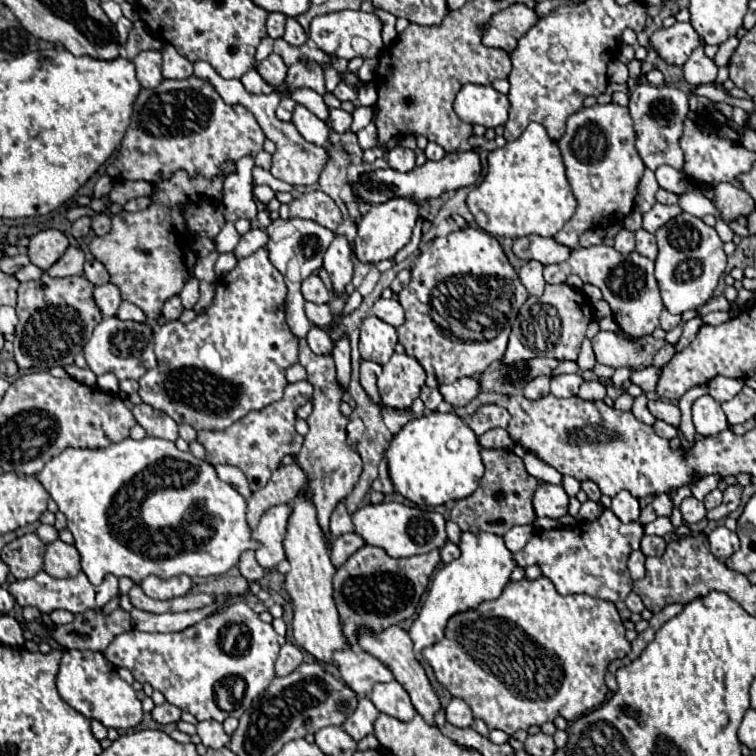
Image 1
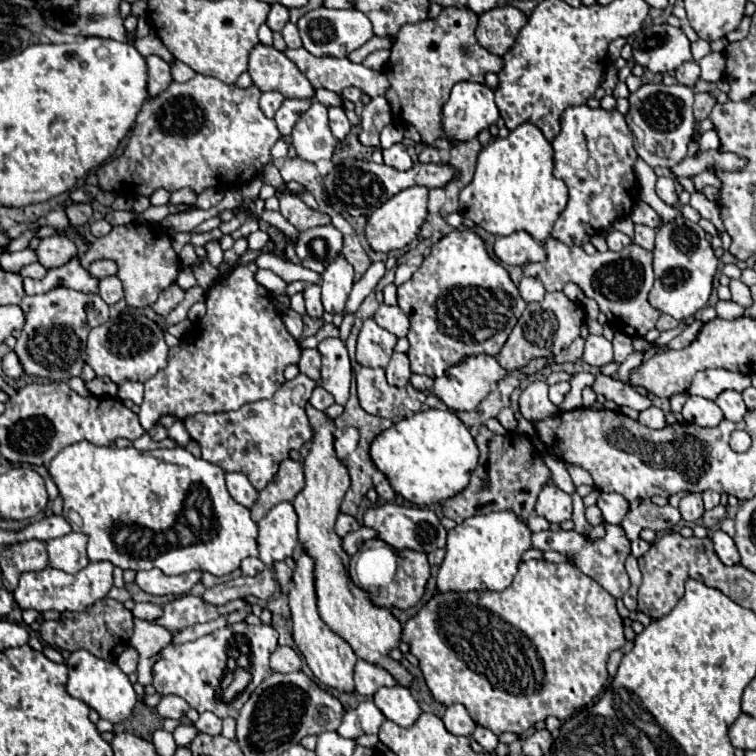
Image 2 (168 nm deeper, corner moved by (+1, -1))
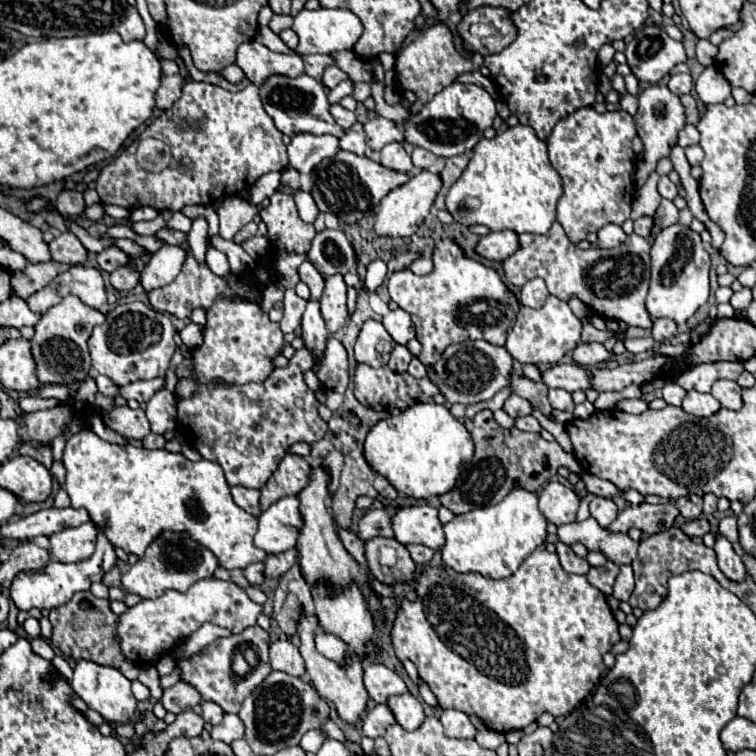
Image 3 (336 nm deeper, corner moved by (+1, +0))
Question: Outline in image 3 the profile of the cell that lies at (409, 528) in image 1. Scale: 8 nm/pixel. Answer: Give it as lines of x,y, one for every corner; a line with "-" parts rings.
412,505
402,507
392,517
394,537
402,545
420,543
430,549
440,549
444,545
442,523
438,521
438,511
432,505

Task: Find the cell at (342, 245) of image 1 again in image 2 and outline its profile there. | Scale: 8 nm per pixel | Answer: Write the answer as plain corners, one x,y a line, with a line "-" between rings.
338,256
326,268
326,272
322,274
322,280
320,280
322,304
324,304
326,312
330,312
330,314
344,312
348,294
352,290
352,278
354,278
354,270
346,262
344,256

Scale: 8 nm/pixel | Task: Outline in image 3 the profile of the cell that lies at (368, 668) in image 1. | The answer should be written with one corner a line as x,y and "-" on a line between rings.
364,663
364,687
376,703
386,703
386,697
406,693
406,683
382,663

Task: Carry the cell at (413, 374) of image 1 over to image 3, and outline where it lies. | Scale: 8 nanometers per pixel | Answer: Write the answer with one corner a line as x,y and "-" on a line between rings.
394,345
392,355
390,355
390,361
388,361
388,367
394,373
404,373
408,369
410,361
412,361
412,353
406,347
402,347
402,345

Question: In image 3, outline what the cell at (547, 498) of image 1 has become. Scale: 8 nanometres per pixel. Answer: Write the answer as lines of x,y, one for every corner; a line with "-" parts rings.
548,483
540,491
538,499
540,499
540,513
554,525
572,523
576,519
580,501
570,487
562,483

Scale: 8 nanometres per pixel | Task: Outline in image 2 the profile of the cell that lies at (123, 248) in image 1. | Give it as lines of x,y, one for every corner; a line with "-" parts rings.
128,224
128,226
114,226
110,234
96,238
88,252
80,258
82,266
88,268
94,260
114,260
118,264
118,278
124,284
124,298
128,306
144,308
152,306
162,290
166,290
172,282
176,282
180,260
178,254
172,250
170,236
160,226
140,226
140,224

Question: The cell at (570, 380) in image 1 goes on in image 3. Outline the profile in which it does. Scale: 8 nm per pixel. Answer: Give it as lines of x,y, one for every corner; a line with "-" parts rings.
550,389
548,391
548,401
554,409
562,409
562,411
574,411
574,401
572,401
572,393
566,393
566,389

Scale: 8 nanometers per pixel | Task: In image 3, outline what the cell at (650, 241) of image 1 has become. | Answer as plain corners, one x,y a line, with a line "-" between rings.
640,217
634,221
634,233
638,233
640,237
650,237
652,231
652,217

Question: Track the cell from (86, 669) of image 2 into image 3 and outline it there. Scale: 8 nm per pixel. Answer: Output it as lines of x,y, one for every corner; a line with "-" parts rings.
80,659
74,667
74,677
70,681
70,687
74,693
86,701
86,705
94,711
98,711
108,723
128,723
130,717
136,711
136,699
130,691
130,681
116,669
116,667
106,667
98,665
94,661

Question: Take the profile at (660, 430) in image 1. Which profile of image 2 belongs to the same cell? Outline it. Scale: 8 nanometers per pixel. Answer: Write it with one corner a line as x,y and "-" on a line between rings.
650,406
646,410
642,410
638,414
638,422
648,426
648,428
664,428
666,426
666,420
664,420
664,412
656,406

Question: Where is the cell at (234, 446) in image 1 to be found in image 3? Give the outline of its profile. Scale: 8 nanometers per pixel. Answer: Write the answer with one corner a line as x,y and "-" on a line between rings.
302,347
290,359
290,365
286,369
276,367
274,373
264,383
234,385
234,387
202,385
202,389
198,389
198,397
178,401
176,429
190,447
196,447
196,451
204,459
218,463
224,469
228,485
244,485
250,489
260,489
268,481
268,477
276,471
280,459
288,453
290,445
298,441
306,441
306,443
320,441
328,429
326,421
322,421
322,417
318,415
316,397
304,381
304,373
310,371
314,363
316,363
316,355
310,349

